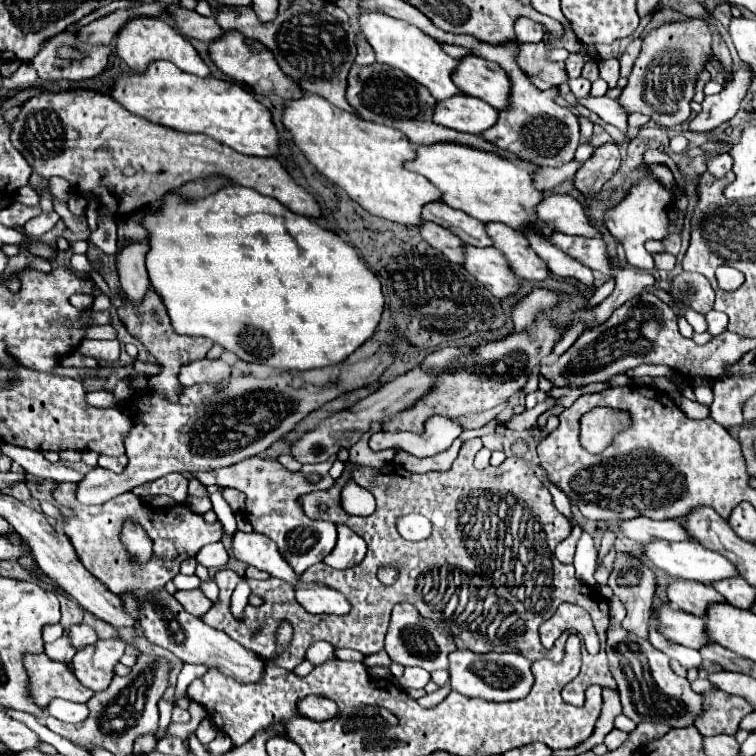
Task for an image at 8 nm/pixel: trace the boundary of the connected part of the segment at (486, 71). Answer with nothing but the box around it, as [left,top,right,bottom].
[452,54,508,110]

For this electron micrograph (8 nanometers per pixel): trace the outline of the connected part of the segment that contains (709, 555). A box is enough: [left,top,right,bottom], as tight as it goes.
[642,540,738,584]

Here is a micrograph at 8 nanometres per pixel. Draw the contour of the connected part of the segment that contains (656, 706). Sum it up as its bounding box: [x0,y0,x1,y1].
[606,624,704,728]

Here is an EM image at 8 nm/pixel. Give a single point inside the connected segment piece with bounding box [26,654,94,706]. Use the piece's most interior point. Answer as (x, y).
(50, 679)

